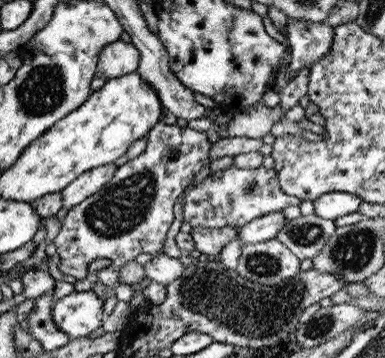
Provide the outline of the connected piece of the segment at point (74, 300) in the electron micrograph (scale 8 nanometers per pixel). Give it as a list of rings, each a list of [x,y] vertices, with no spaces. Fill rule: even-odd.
[[[73,290],[54,302],[51,307],[53,324],[71,339],[89,335],[105,320],[102,301],[91,290]]]

